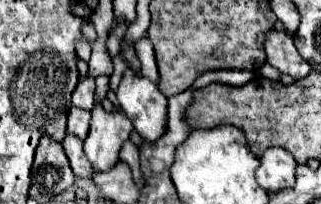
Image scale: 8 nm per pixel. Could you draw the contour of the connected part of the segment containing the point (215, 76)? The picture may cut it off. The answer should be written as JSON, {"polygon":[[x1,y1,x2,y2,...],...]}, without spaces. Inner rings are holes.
{"polygon":[[216,70,202,74,191,88,197,90,214,82,228,84,228,86,244,86,252,78,255,78,255,74,249,70]]}

